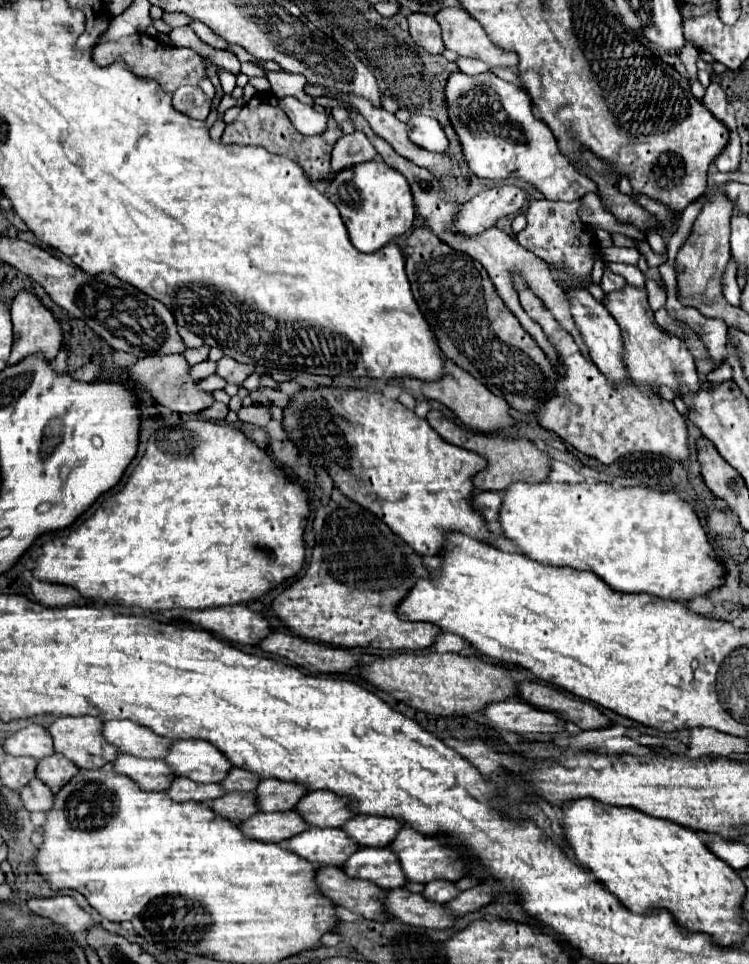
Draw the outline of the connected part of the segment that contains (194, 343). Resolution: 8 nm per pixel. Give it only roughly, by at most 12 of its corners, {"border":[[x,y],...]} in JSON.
{"border":[[186,327],[178,332],[187,348],[204,344],[202,338]]}

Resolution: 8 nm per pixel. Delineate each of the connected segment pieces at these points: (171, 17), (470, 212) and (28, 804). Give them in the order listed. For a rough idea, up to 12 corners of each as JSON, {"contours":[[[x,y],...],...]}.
{"contours":[[[182,13],[163,14],[162,20],[172,28],[190,23]],[[500,185],[462,205],[454,229],[482,233],[530,199],[518,185]],[[40,779],[20,791],[28,811],[48,811],[54,793]]]}

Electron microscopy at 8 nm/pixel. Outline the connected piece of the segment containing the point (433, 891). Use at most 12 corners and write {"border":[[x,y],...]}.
{"border":[[430,881],[422,897],[446,903],[460,891],[452,881]]}

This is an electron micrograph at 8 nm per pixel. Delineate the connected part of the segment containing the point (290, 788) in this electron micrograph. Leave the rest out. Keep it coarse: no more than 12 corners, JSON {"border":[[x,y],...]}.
{"border":[[262,779],[260,811],[290,811],[306,795],[296,783]]}

